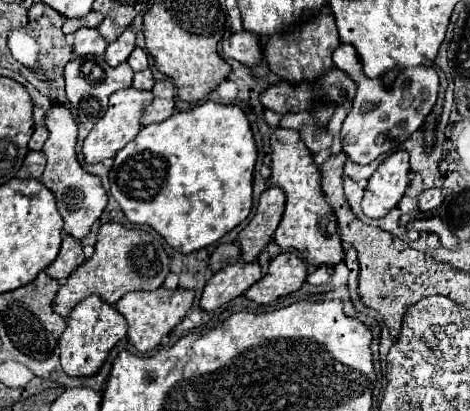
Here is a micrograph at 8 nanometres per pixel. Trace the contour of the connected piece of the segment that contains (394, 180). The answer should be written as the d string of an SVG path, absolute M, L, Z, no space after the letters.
M403 149L391 153L369 177L363 197L363 213L371 219L385 217L397 207L409 185L409 155Z

